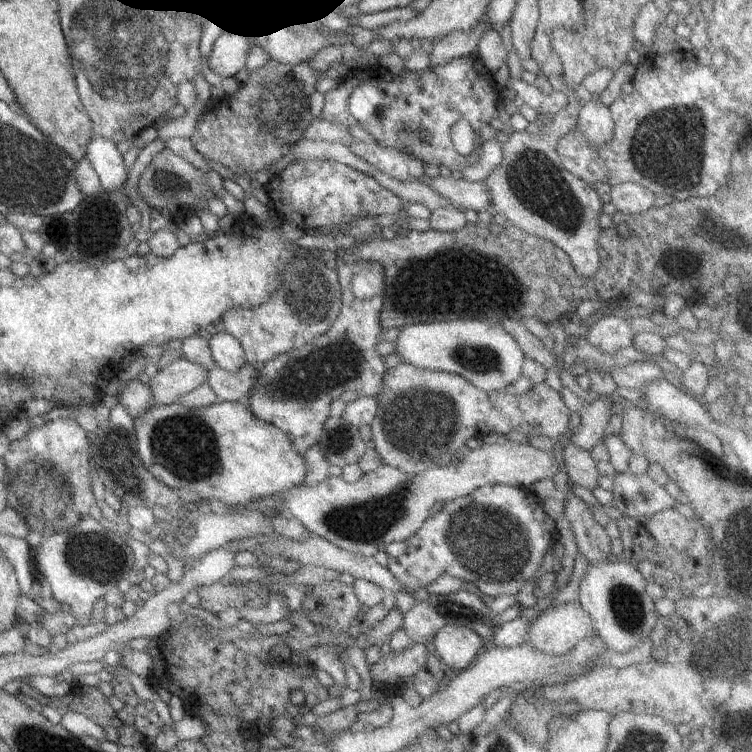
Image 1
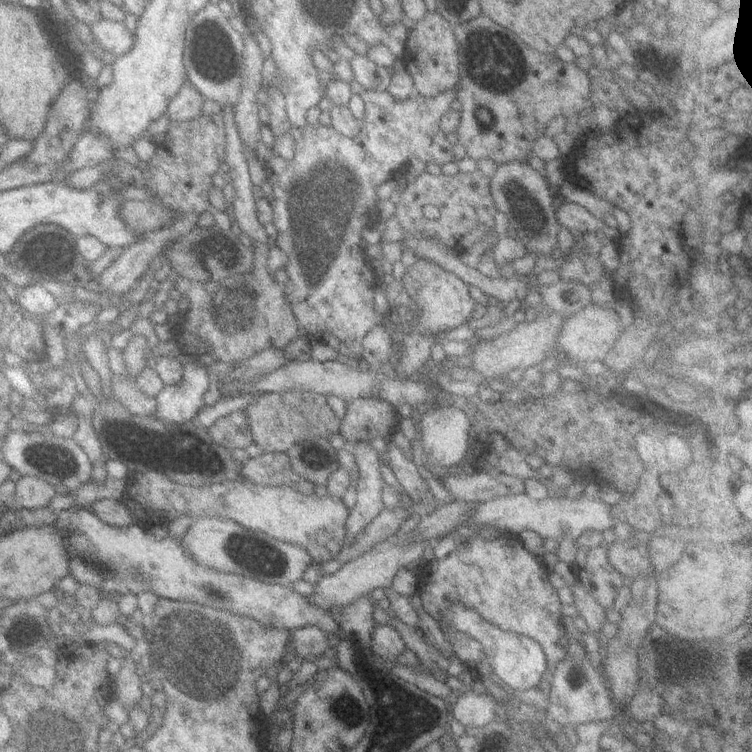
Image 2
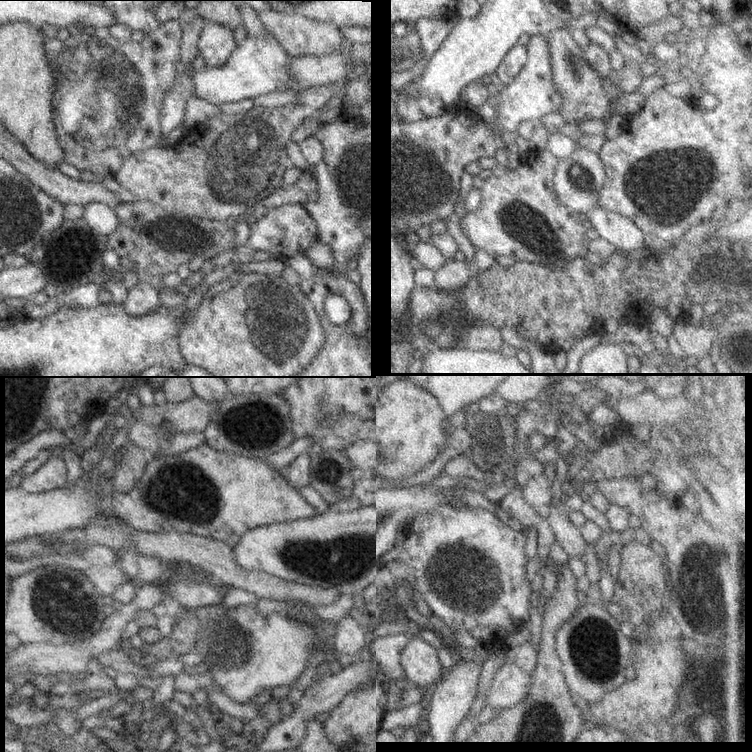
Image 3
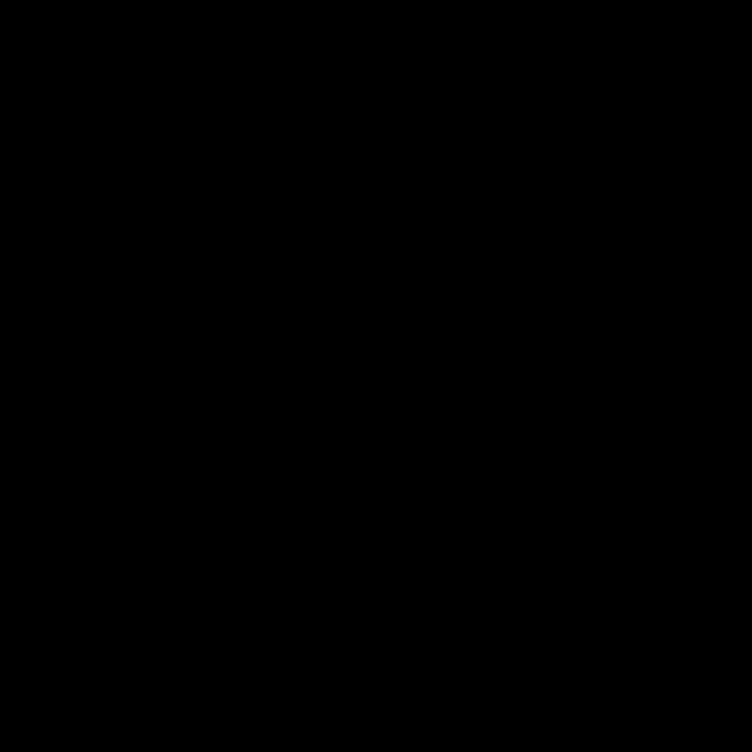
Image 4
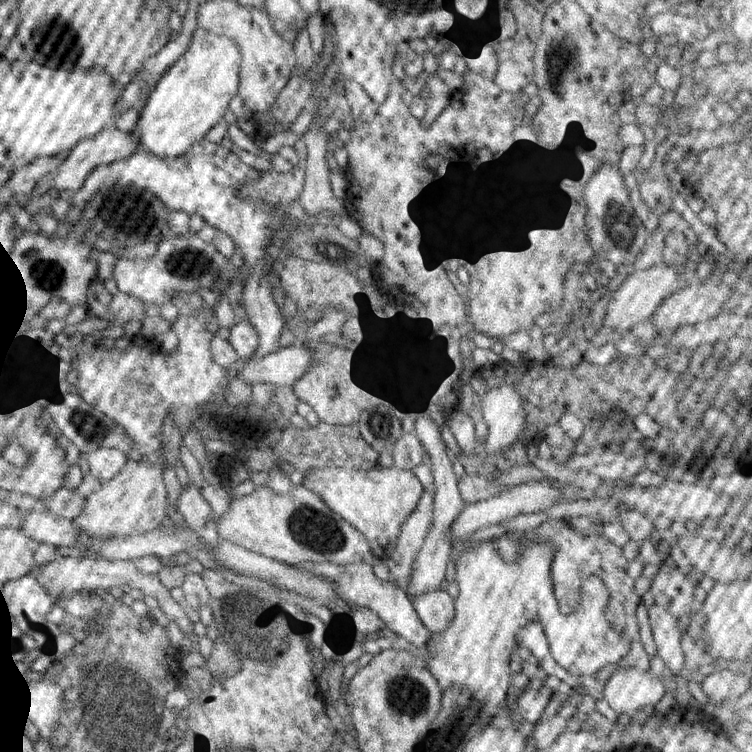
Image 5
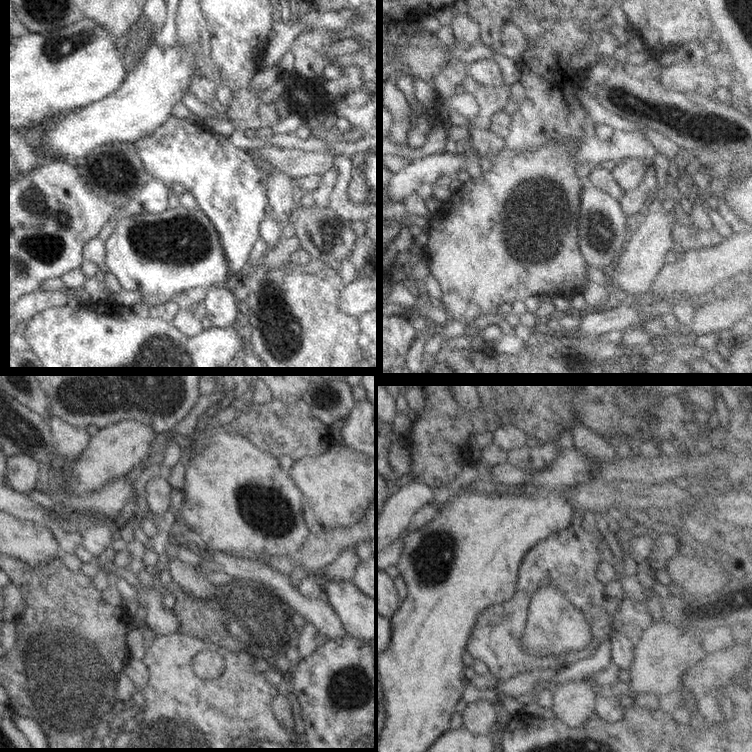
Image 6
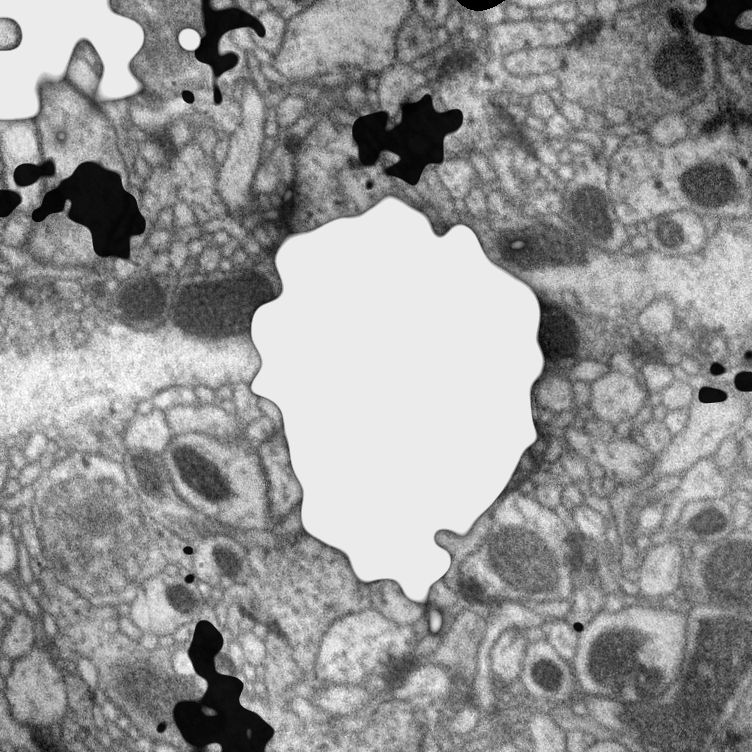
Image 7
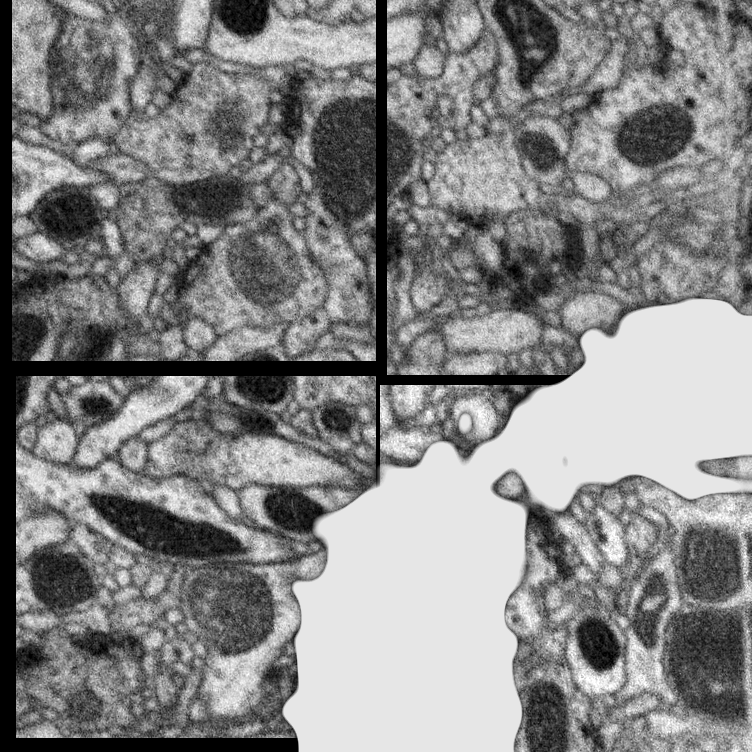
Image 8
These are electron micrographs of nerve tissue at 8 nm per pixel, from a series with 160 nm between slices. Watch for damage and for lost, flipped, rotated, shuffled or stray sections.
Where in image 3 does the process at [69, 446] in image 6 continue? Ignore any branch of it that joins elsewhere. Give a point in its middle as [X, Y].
[53, 474]

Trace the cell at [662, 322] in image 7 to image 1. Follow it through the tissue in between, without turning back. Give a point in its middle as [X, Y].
[529, 188]

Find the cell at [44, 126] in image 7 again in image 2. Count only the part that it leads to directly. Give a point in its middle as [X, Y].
[4, 60]

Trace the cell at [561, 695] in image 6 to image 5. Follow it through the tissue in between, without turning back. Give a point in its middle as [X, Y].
[628, 690]

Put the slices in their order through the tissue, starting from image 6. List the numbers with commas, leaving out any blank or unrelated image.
6, 5, 2, 8, 3, 1, 7

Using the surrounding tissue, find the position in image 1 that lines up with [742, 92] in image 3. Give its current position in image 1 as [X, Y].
[745, 56]

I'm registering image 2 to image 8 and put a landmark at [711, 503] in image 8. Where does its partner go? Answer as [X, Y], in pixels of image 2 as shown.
[697, 522]

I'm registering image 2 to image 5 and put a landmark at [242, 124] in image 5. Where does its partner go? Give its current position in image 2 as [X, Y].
[159, 151]

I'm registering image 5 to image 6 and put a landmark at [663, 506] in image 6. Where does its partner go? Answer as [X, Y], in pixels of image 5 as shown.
[698, 503]

